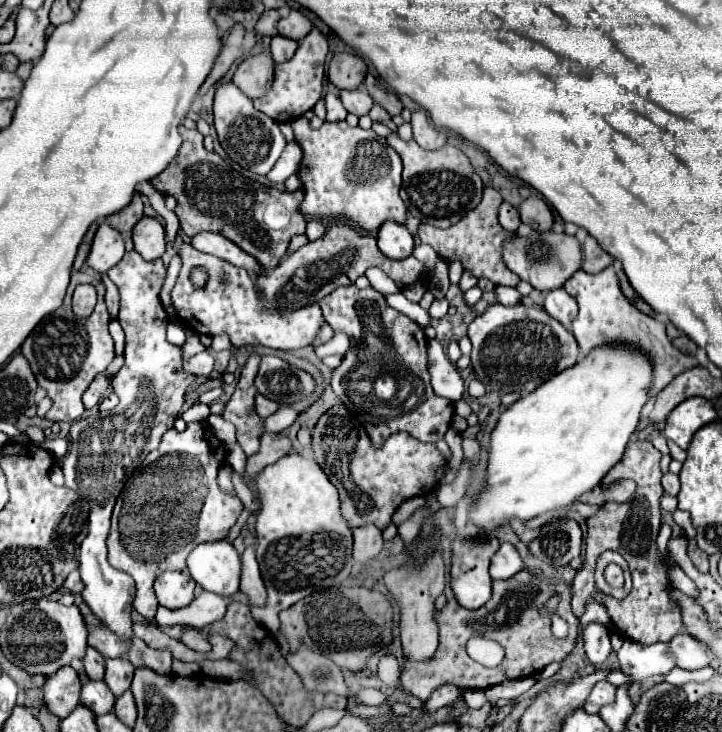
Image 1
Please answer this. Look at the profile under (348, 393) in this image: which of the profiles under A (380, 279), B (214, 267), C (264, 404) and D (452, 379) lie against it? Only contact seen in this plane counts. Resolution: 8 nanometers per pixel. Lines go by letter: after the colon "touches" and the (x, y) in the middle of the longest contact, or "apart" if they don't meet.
A: touches (378, 291)
B: touches (322, 312)
C: apart
D: touches (430, 377)

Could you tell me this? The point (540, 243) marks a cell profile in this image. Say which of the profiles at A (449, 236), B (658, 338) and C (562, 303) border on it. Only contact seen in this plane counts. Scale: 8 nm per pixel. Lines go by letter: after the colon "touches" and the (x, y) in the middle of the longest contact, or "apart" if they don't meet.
A: touches (505, 263)
B: touches (570, 277)
C: touches (555, 289)

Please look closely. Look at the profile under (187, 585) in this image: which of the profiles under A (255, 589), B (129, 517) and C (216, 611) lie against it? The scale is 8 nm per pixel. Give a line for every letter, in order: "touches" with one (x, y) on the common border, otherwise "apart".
A: apart
B: touches (157, 577)
C: touches (179, 608)

